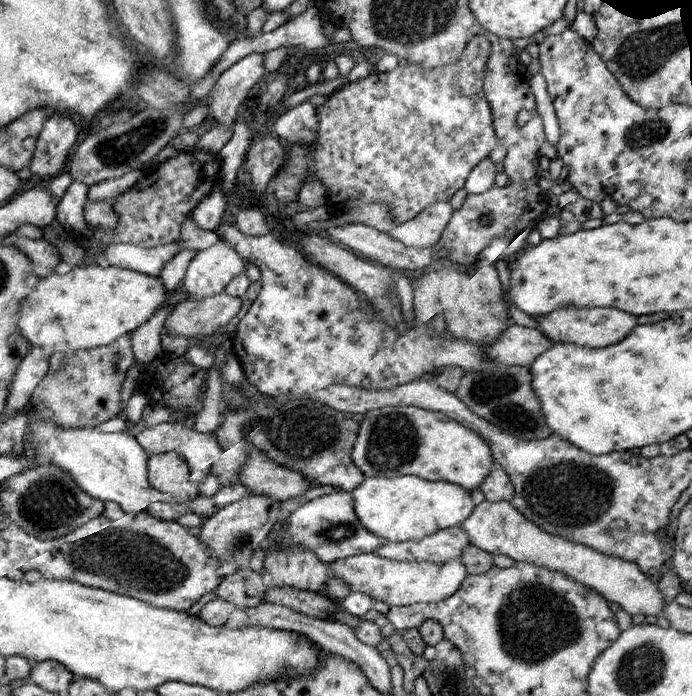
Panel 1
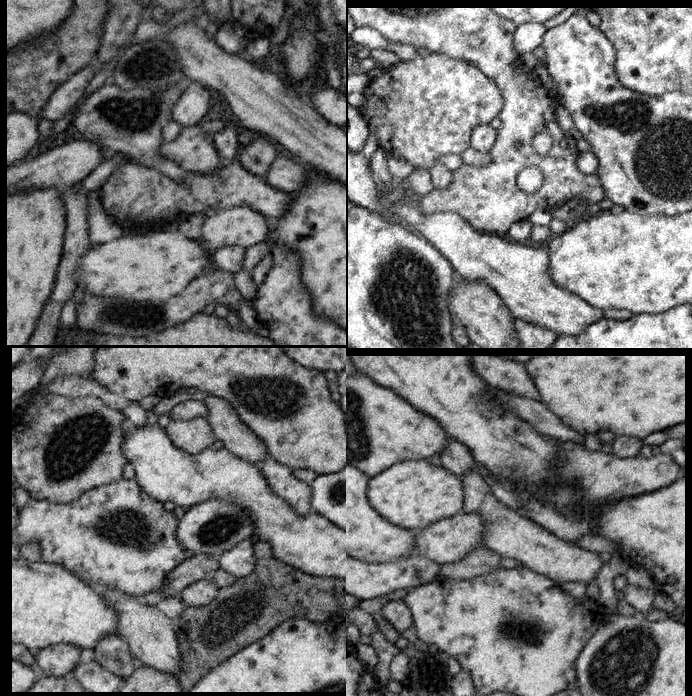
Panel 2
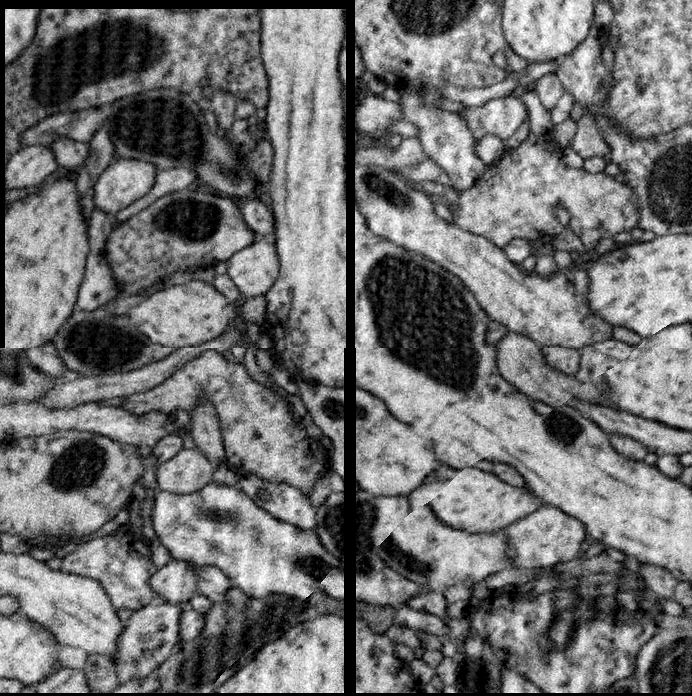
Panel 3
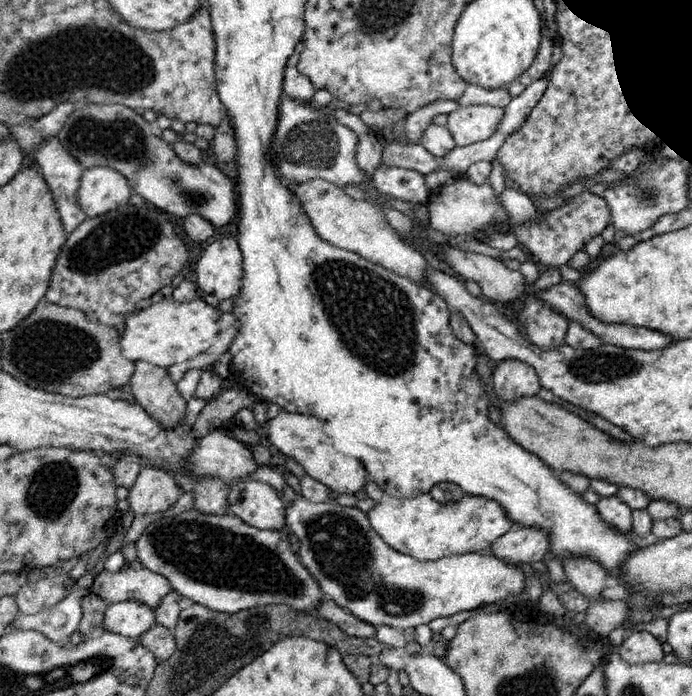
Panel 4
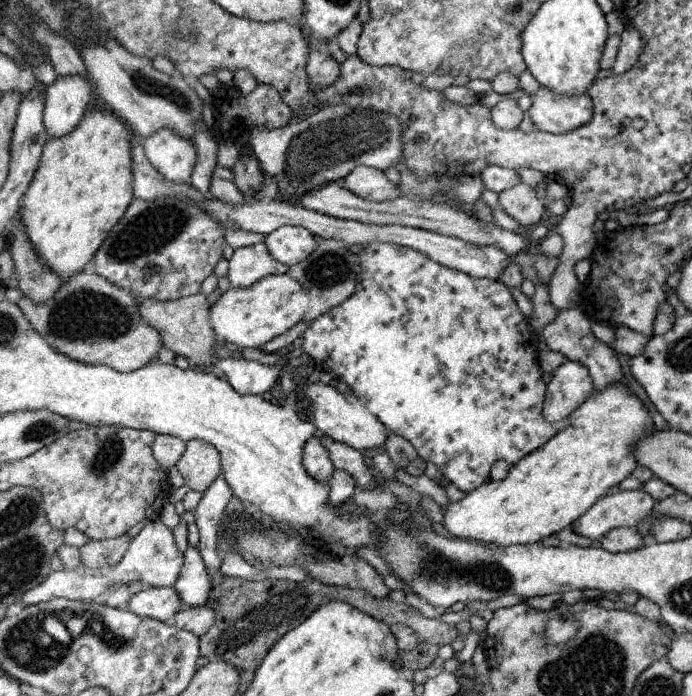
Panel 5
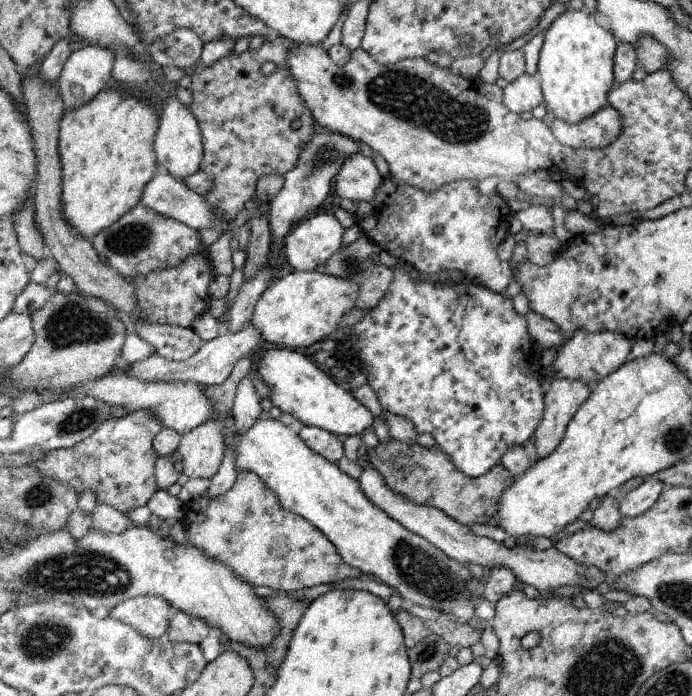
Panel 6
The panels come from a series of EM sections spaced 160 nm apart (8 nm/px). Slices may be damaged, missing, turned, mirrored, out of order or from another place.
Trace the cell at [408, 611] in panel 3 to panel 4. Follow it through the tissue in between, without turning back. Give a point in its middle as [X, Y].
[428, 674]

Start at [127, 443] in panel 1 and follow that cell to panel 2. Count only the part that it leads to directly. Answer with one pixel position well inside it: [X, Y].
[318, 547]

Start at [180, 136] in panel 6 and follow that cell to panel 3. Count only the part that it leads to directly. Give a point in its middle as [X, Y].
[122, 183]

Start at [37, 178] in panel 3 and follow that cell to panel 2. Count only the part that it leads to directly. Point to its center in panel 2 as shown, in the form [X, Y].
[14, 137]

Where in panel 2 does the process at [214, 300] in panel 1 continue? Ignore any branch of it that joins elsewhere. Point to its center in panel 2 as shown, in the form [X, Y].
[112, 317]

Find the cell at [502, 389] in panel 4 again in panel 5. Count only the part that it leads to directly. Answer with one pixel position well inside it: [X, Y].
[571, 384]

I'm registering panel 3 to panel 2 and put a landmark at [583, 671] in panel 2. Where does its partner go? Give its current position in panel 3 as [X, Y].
[621, 677]

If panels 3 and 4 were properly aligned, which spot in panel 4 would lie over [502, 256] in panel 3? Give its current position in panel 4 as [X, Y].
[448, 266]

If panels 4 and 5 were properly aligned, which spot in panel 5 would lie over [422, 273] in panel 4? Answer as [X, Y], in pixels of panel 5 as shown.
[475, 256]

